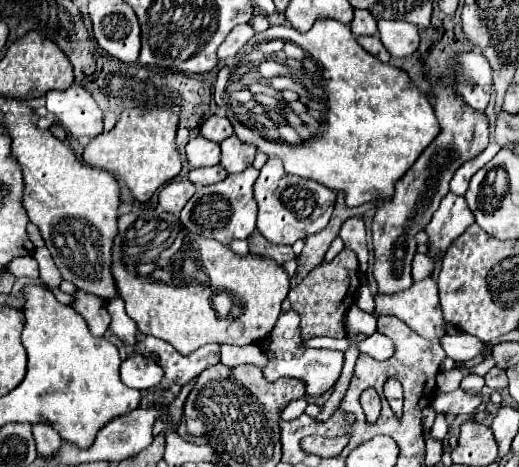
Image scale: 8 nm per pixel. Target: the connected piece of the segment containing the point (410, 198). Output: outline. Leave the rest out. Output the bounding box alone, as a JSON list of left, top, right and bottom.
[371,84,489,294]

